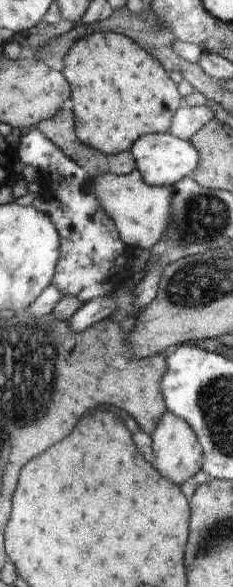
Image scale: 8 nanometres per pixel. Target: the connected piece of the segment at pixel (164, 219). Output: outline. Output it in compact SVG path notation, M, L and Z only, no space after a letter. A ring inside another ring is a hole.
M137 169L125 175L107 173L101 177L92 177L92 181L95 183L94 191L99 201L116 223L124 244L150 250L162 241L170 216L174 194L172 188L147 184Z

